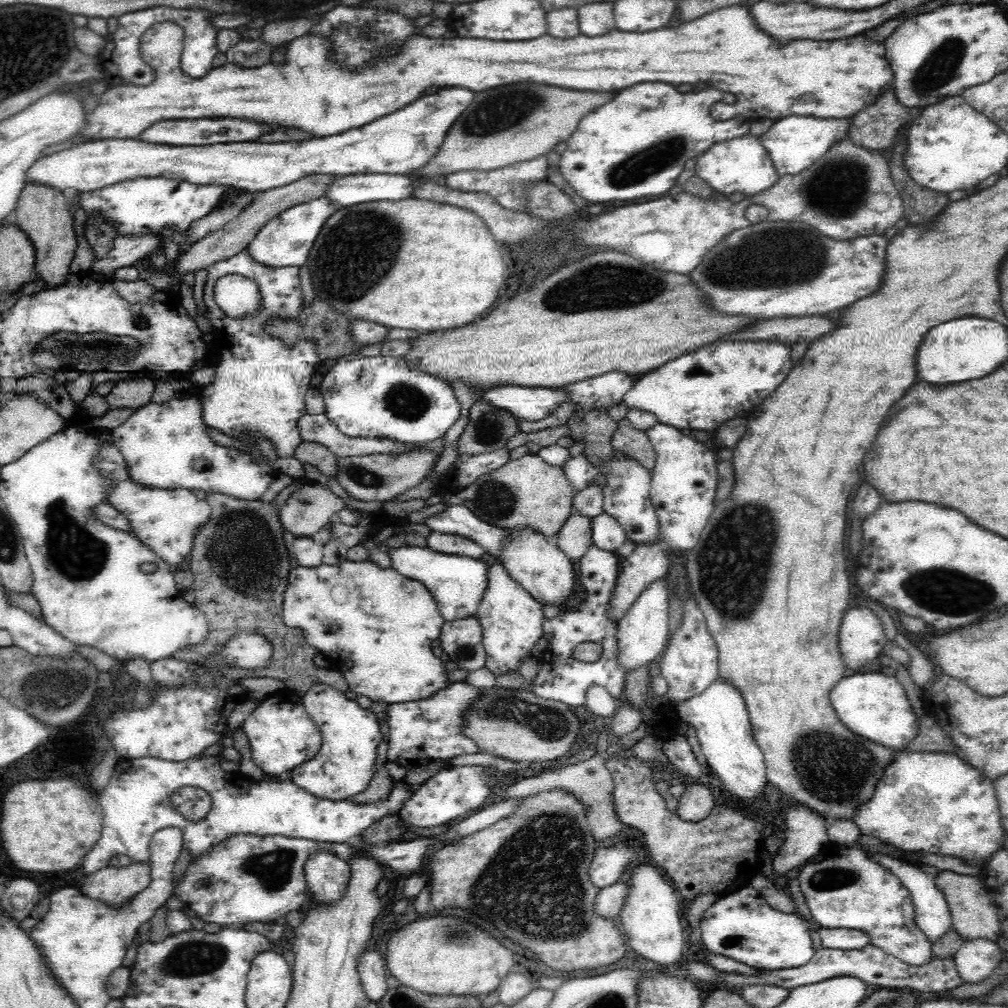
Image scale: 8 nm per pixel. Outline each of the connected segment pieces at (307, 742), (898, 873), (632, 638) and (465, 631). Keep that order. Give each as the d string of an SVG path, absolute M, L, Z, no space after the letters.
M292 696L290 704L288 702L262 702L242 724L240 728L248 736L248 744L252 750L252 760L258 768L262 768L264 774L280 776L284 772L292 772L294 768L312 762L314 756L322 750L322 732L302 706L300 696Z
M876 852L876 854L870 854L870 858L872 858L874 862L878 862L878 864L882 864L888 872L892 872L892 874L900 880L900 884L908 890L908 894L912 896L912 902L914 902L914 922L916 922L916 926L926 934L926 938L928 938L930 942L938 940L940 936L946 936L946 932L954 928L954 924L952 924L952 912L950 912L950 906L948 906L948 902L946 902L946 896L938 890L936 880L930 878L928 874L924 874L924 872L920 870L920 866L916 866L916 864L910 862L910 860L890 858L890 856L878 854L878 852Z
M660 578L650 584L644 592L640 592L638 600L630 606L630 610L622 616L618 624L618 664L626 670L636 670L638 666L652 664L670 640L670 624L668 624L668 596L670 590L666 580Z
M468 616L462 620L446 622L440 634L440 646L460 670L474 672L486 666L486 648L480 620Z

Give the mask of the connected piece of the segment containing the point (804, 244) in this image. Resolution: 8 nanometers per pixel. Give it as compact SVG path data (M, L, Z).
M760 222L724 236L702 256L690 278L720 314L744 314L764 320L824 316L878 290L886 242L884 236L842 242L814 226L802 228L800 222L790 222L784 230L782 222Z

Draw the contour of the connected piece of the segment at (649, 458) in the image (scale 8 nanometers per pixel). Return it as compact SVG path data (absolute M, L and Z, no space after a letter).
M628 418L624 422L616 422L616 424L618 424L618 428L610 440L612 448L616 452L624 454L626 458L636 460L640 466L644 466L648 472L652 472L658 454L654 450L654 444L646 436L646 432L634 428L634 424Z

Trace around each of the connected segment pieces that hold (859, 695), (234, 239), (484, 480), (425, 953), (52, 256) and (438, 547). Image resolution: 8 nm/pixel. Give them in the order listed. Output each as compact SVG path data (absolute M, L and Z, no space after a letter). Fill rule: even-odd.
M882 672L844 676L832 688L830 702L846 728L850 728L854 734L858 734L874 744L892 748L892 752L906 750L918 734L916 714L912 712L906 692L904 692L902 684L896 680L896 676L886 676Z
M316 174L316 176L310 176L310 178L302 178L302 180L296 180L292 184L286 184L286 186L280 186L280 188L274 188L274 190L266 190L266 192L260 192L256 194L256 198L250 202L248 208L242 210L242 214L234 220L230 220L224 228L220 228L218 232L198 240L190 250L186 250L184 254L178 256L176 264L174 264L174 274L180 274L184 278L184 274L192 272L196 274L198 270L208 270L210 266L214 266L216 262L224 262L224 260L230 260L232 256L244 252L248 248L248 244L254 240L254 236L272 220L276 218L278 214L286 212L288 208L292 206L298 206L298 204L306 204L310 200L318 200L326 194L328 186L330 186L330 180L334 180L336 176L328 176L328 174Z
M528 452L518 460L506 462L502 468L482 474L474 484L464 492L446 494L442 502L448 506L466 506L482 522L496 528L514 530L514 528L532 528L544 538L554 540L562 530L564 522L572 516L572 500L576 492L570 486L564 468L550 466L542 456Z
M422 916L398 930L386 950L386 968L402 986L434 996L488 996L510 974L514 956L476 926L450 916Z
M26 184L14 208L12 222L28 236L36 250L36 280L46 282L46 290L62 284L72 272L70 264L76 252L76 230L74 212L70 212L70 194L62 194L56 188L46 188L38 184Z
M432 532L428 536L428 548L440 554L450 554L450 556L468 556L474 560L480 560L486 550L482 546L478 546L476 542L456 536L456 534L440 534L440 532Z

